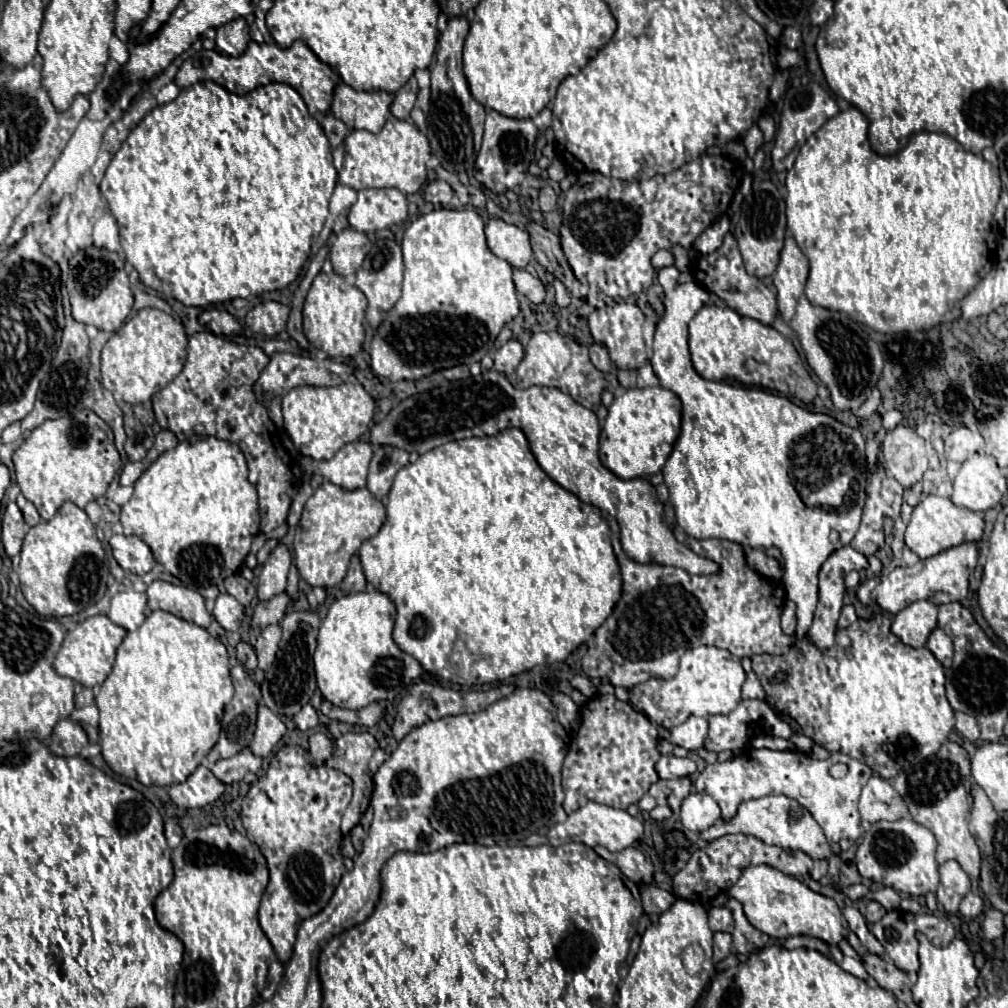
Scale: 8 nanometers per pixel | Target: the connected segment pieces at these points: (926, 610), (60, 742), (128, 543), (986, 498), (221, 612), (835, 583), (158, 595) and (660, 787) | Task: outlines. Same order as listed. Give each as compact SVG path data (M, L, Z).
M917 600L893 616L891 630L907 646L923 648L929 634L937 628L937 604L929 600Z
M61 720L55 724L51 734L49 750L55 756L77 756L81 748L87 746L87 734L73 720Z
M115 534L109 540L113 558L125 572L133 574L147 574L155 566L155 558L151 554L151 548L139 538L139 536L123 536Z
M975 454L963 462L953 480L951 500L973 512L985 512L999 504L1007 492L1007 482L997 462L987 454Z
M219 594L215 600L213 608L215 620L225 628L225 630L237 630L243 622L243 606L231 596L231 594Z
M841 546L839 550L835 550L821 566L819 570L819 604L815 610L815 618L813 618L813 626L807 632L807 636L819 646L819 648L829 648L833 646L835 640L835 630L837 630L837 620L843 608L843 592L845 592L845 584L843 584L843 576L849 574L851 570L861 570L867 568L867 558L853 550L851 546Z
M153 582L147 588L149 610L165 610L181 620L193 622L201 628L209 628L211 614L205 608L205 600L199 592L185 586L173 586L169 582Z
M689 778L659 780L655 786L651 786L647 796L643 798L641 808L643 810L651 810L653 806L667 804L667 806L671 806L673 812L677 812L681 802L683 802L683 798L687 798L689 792L691 792L691 780Z

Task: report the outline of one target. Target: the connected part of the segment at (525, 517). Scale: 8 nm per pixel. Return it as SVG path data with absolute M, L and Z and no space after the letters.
M507 428L495 436L485 438L447 442L425 452L413 464L403 466L397 472L389 492L387 520L383 522L379 534L361 544L359 558L367 582L395 602L397 618L393 640L397 642L397 646L411 654L427 672L462 686L478 686L498 680L501 682L519 672L531 670L537 664L553 664L565 660L577 646L593 636L593 632L605 622L613 606L621 598L621 572L611 548L609 524L601 518L599 508L581 502L575 494L553 482L541 470L529 450L525 434L519 428Z

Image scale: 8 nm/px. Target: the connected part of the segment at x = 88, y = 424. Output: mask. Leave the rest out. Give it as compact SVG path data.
M83 410L81 420L57 418L45 420L41 426L37 426L29 434L29 438L15 450L13 464L15 482L19 484L21 494L35 504L43 520L53 518L59 506L71 500L87 512L93 524L97 524L101 508L93 500L101 498L107 492L107 486L121 468L121 458L115 450L109 426L95 412Z

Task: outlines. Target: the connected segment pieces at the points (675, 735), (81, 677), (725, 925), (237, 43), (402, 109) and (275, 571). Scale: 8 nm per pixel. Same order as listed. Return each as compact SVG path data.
M689 716L683 724L669 730L669 742L683 746L687 750L703 748L705 734L707 734L707 720L699 716Z
M105 614L91 616L65 634L61 650L55 656L53 668L59 676L67 676L87 688L99 686L109 676L109 670L113 668L115 662L117 646L123 642L123 638L125 638L125 628L113 624Z
M709 908L709 926L713 932L733 932L733 916L727 908Z
M253 14L245 18L237 18L233 22L227 22L225 26L217 28L217 50L237 56L245 52L245 46L249 42L249 24L253 22Z
M413 76L409 79L408 83L395 94L395 98L393 98L391 106L389 106L391 114L393 114L395 118L401 118L401 120L407 118L409 112L411 112L411 108L415 106L418 91L418 83Z
M277 544L265 564L261 566L257 580L257 596L259 600L269 600L285 590L287 572L291 566L291 554L285 544Z

